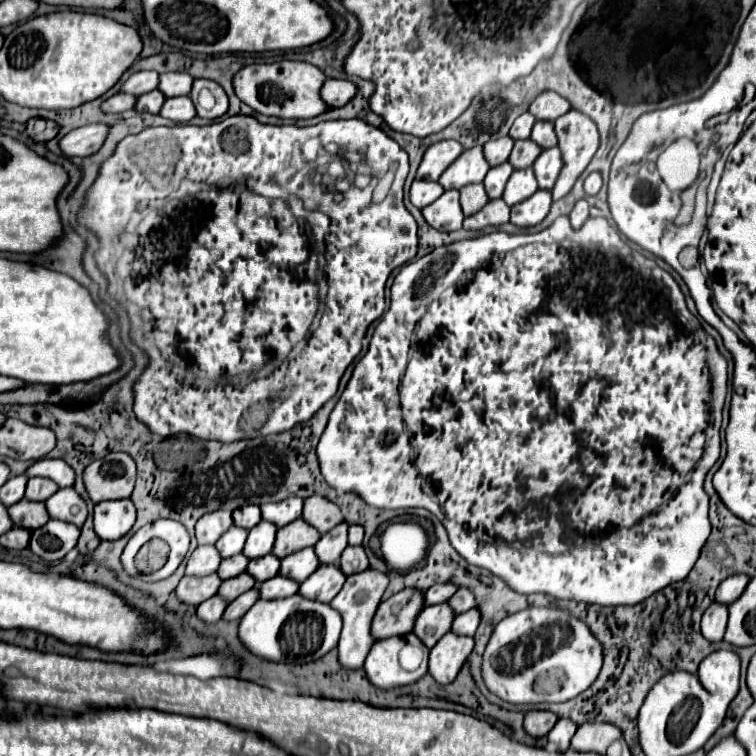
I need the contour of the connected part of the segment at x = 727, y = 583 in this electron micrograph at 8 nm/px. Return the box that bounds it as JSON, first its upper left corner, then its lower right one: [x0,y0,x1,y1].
[716,575,750,605]

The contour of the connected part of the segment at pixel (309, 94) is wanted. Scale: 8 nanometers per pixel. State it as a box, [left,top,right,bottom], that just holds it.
[234,61,328,119]

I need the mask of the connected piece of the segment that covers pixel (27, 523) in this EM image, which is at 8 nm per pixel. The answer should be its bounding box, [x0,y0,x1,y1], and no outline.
[8,499,50,531]

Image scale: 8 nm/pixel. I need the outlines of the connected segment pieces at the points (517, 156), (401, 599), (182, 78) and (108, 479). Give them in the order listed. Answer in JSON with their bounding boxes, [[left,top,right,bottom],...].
[[508,139,542,169],[372,589,424,639],[158,73,194,97],[84,453,136,503]]

